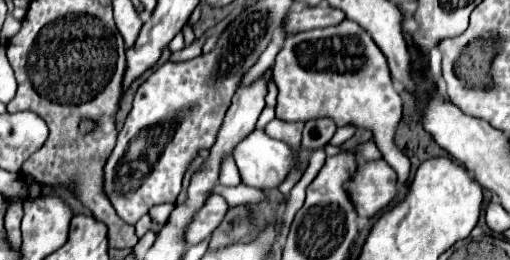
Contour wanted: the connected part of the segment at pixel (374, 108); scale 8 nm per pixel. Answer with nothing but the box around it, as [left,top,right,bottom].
[273,18,411,186]

